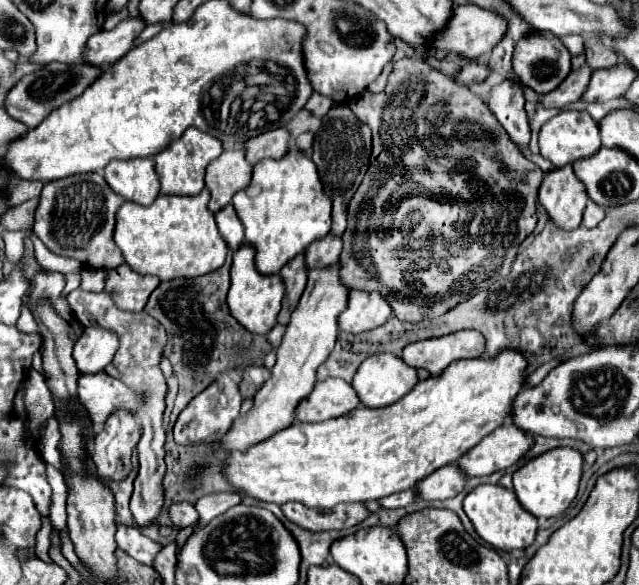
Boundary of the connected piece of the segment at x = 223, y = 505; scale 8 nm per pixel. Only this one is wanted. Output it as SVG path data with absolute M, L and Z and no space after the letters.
M210 493L210 495L204 495L200 497L194 507L198 509L199 513L199 525L195 529L202 529L210 519L218 517L220 513L228 511L232 505L238 505L242 501L242 495L238 493Z

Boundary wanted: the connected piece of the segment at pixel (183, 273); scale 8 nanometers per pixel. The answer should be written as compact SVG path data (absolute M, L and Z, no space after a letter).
M208 189L194 197L158 195L148 207L126 201L116 213L114 229L114 241L120 247L124 261L140 275L156 275L162 281L200 277L222 267L228 247L216 231L214 215L208 211L208 201Z

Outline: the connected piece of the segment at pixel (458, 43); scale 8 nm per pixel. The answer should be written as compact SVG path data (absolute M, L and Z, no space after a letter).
M458 5L452 15L452 23L448 23L448 29L444 29L444 33L440 33L434 39L434 47L438 49L438 55L442 55L442 51L448 49L462 53L468 59L478 59L490 53L506 37L506 31L508 31L508 21L504 15L476 5Z

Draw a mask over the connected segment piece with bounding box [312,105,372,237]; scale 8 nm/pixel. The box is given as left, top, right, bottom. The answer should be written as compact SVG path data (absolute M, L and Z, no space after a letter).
M336 105L324 115L322 127L314 137L314 153L312 161L318 167L318 175L322 179L324 191L332 199L332 229L330 235L340 237L346 229L346 207L356 193L358 185L362 183L368 165L370 165L370 149L372 149L372 139L370 139L370 127L360 123L352 111L346 105Z

